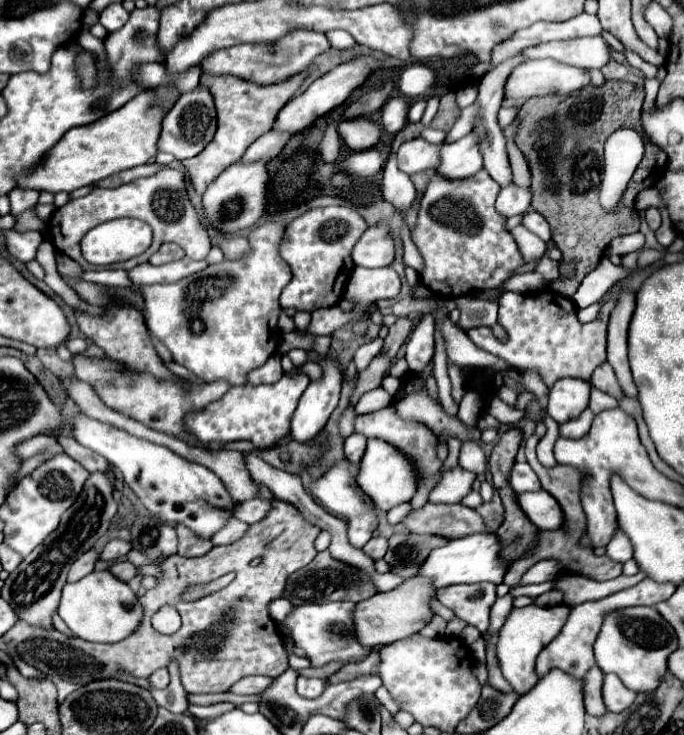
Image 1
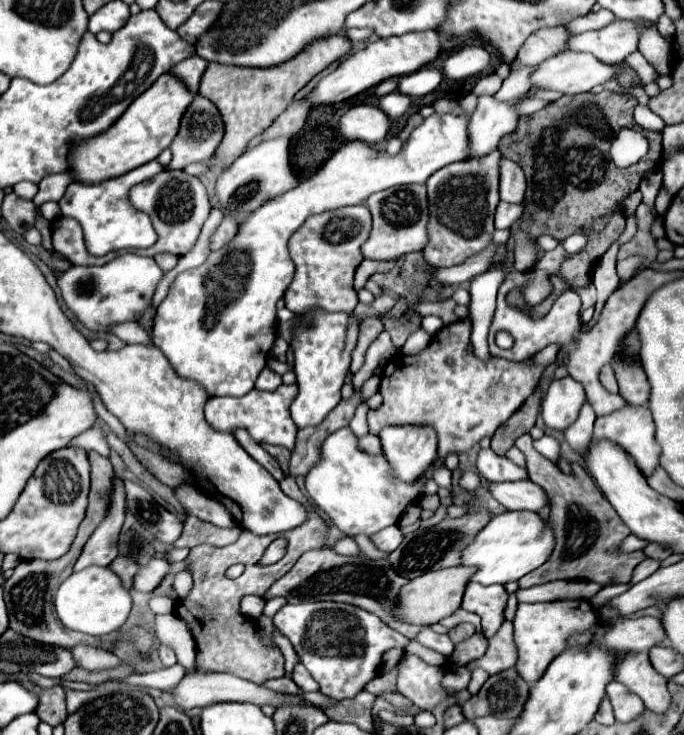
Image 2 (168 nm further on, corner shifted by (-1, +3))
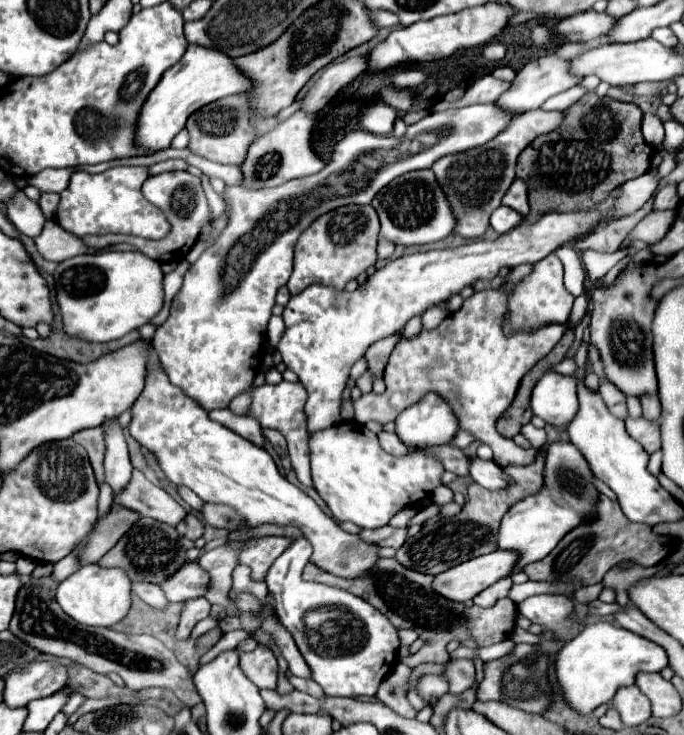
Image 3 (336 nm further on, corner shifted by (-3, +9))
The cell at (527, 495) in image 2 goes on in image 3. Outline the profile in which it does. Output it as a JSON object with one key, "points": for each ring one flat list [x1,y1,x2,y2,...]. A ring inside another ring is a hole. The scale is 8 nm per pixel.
{"points":[[470,456,470,476,484,488,506,486,506,476,502,476,502,468,492,460,482,460,478,456]]}

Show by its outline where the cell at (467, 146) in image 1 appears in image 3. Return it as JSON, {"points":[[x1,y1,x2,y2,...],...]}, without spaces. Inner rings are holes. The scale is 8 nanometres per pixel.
{"points":[[556,54,540,56,540,58,532,60,532,62,528,62,528,64,516,74,516,78,514,78,514,82,512,82,512,88,506,90,506,92,500,96,498,104,500,104,500,106,506,106,508,112,528,112,528,110,536,110,536,108,540,108,550,96,560,94,560,92,564,92,564,90,568,90,568,88,572,88,572,86,576,86,576,84,580,84,580,82,582,82,582,78,580,78,580,76,574,76,574,74,570,72,570,60,564,60,564,58,556,56]]}

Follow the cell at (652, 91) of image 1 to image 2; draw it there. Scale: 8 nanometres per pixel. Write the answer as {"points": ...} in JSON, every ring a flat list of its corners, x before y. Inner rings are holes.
{"points":[[642,104,636,106,634,118,636,118,636,122,638,122,642,128,646,128,646,130,658,130,658,132,660,132,660,130,666,126,648,106,642,106]]}

